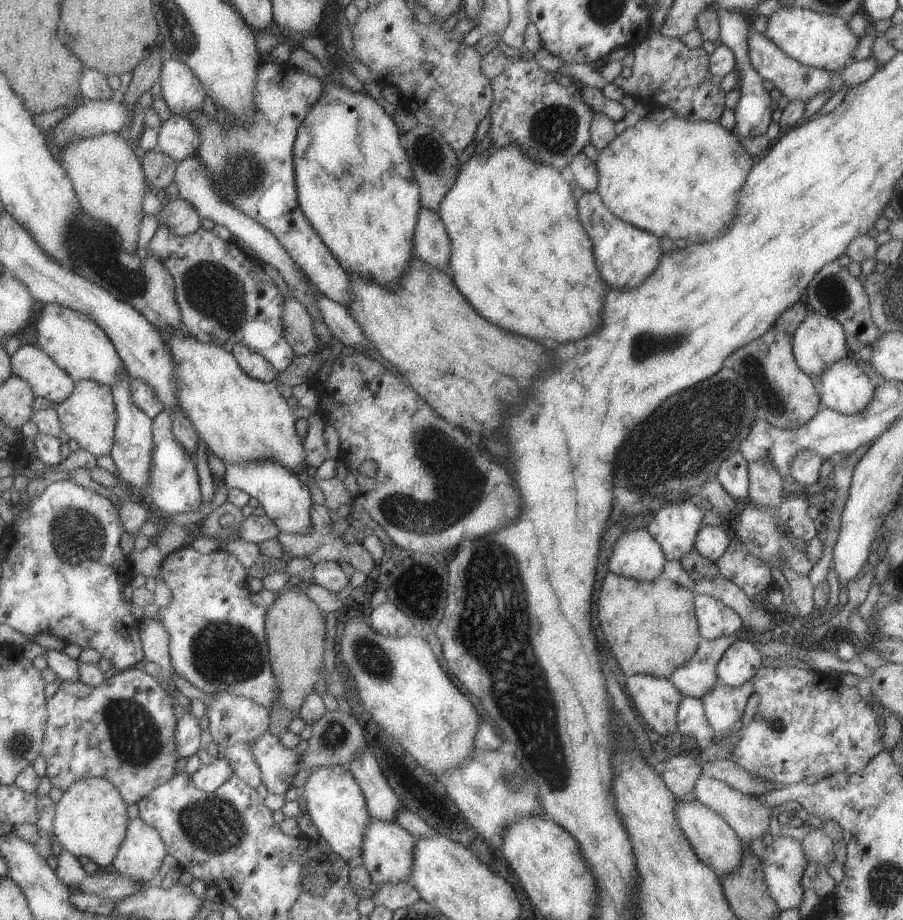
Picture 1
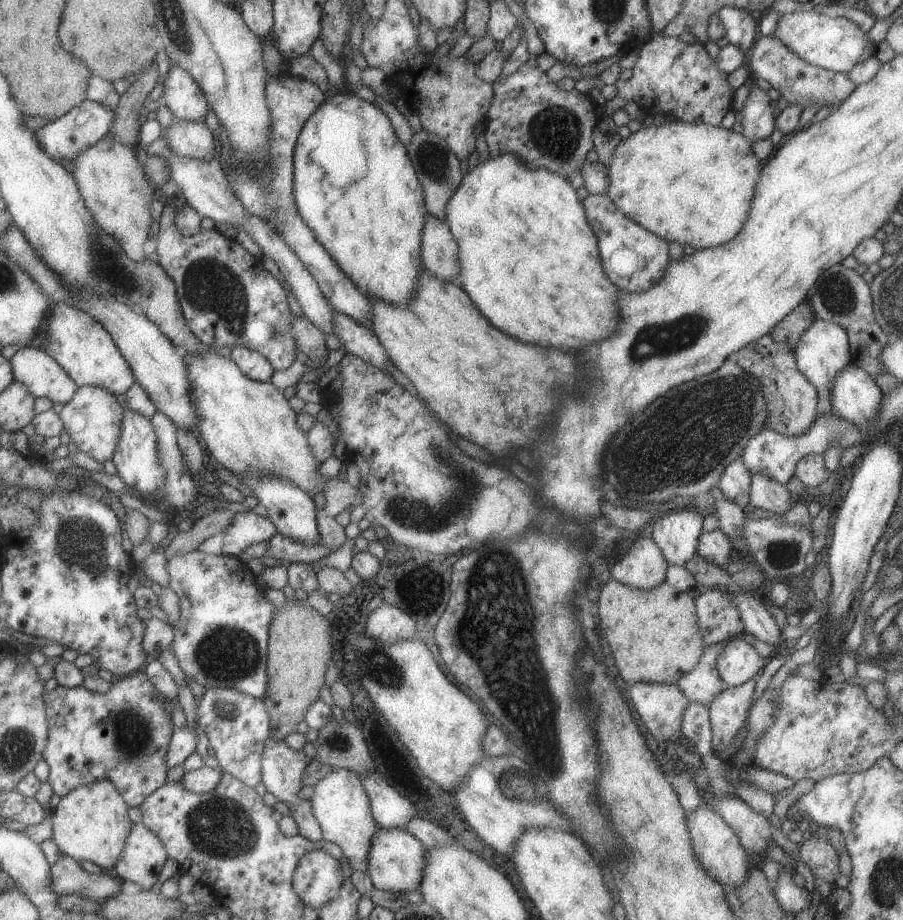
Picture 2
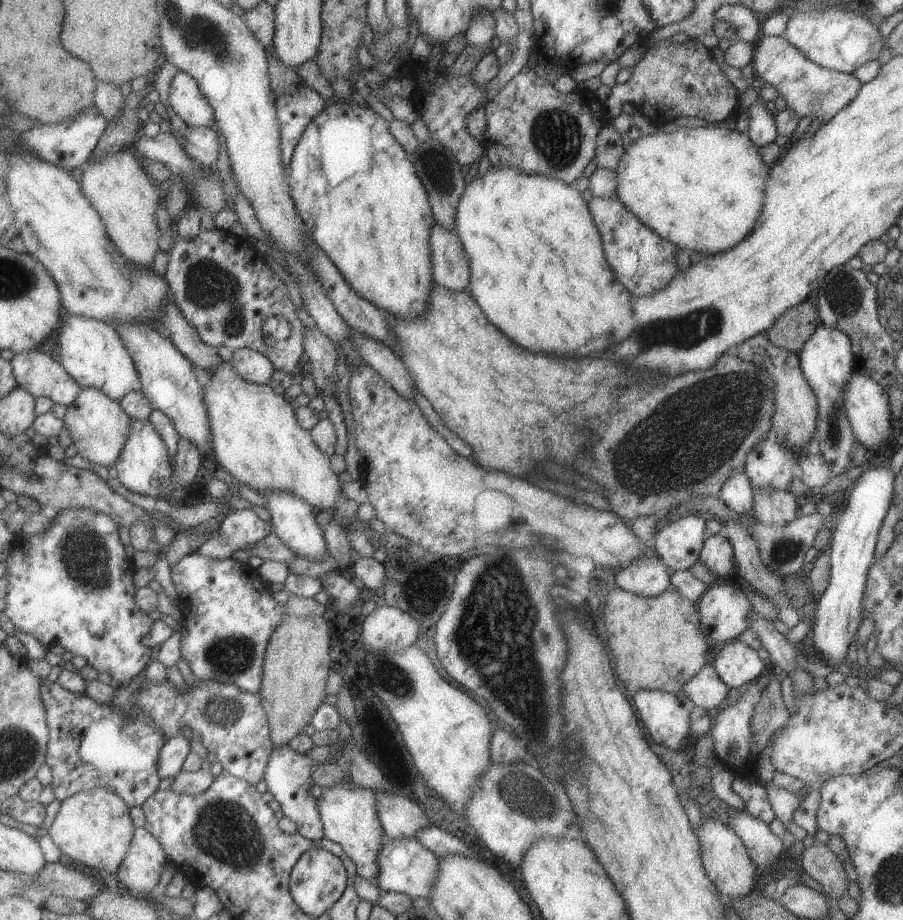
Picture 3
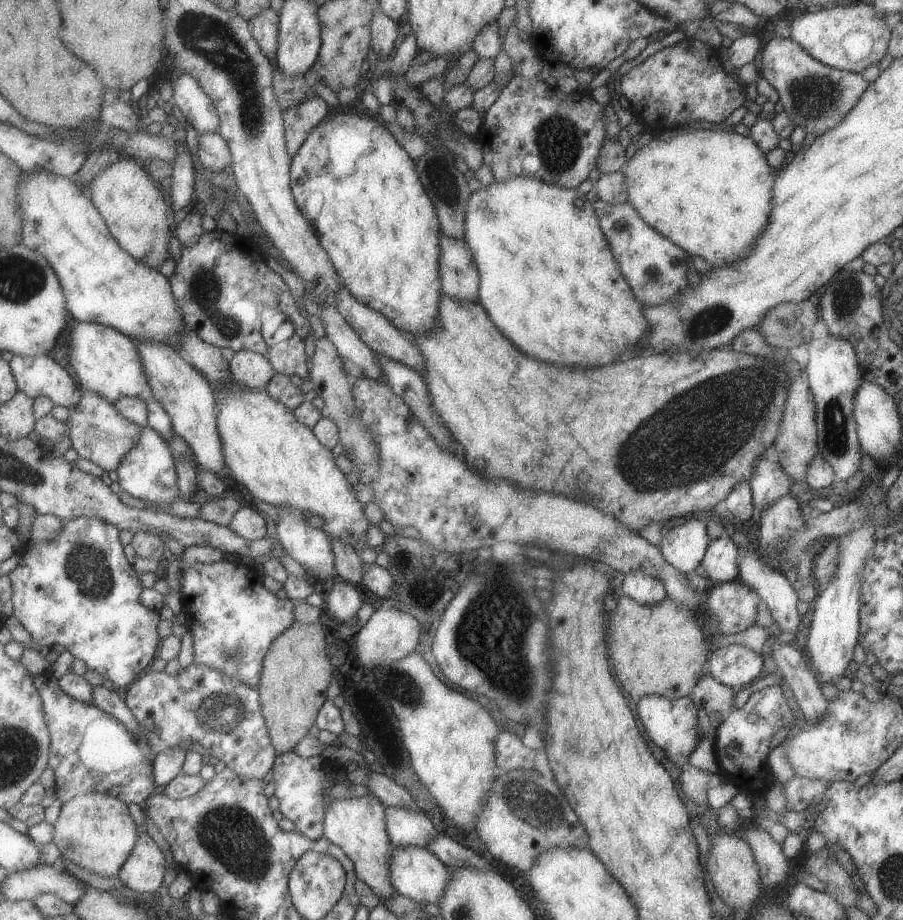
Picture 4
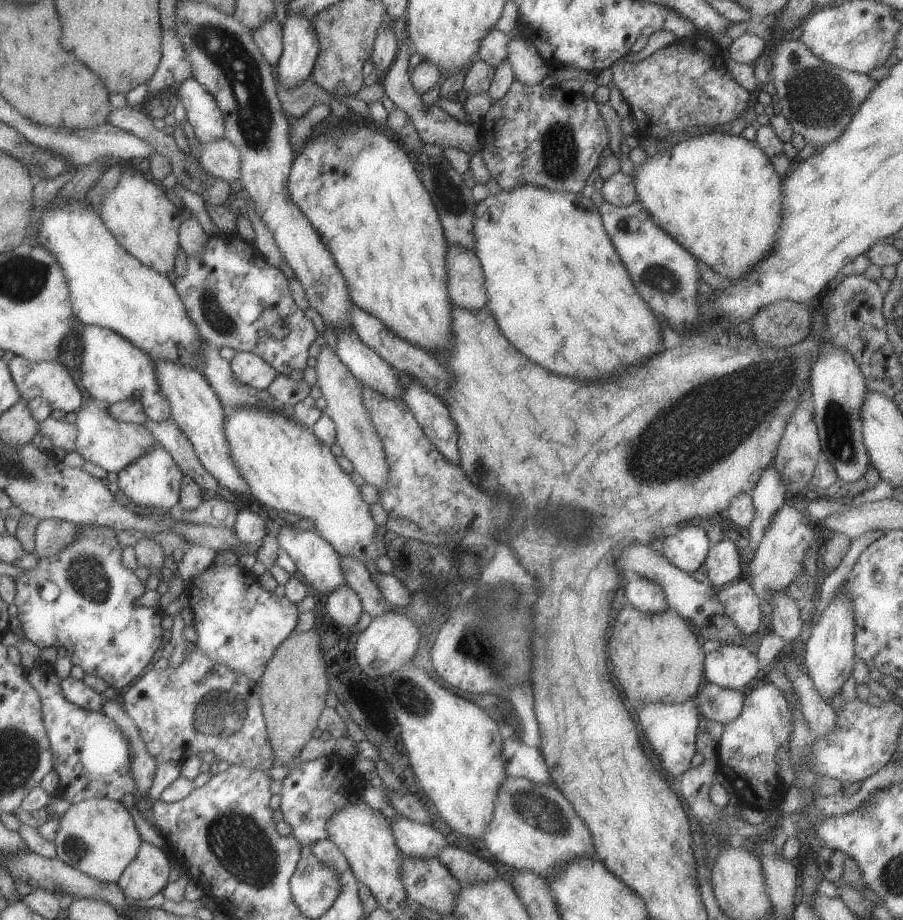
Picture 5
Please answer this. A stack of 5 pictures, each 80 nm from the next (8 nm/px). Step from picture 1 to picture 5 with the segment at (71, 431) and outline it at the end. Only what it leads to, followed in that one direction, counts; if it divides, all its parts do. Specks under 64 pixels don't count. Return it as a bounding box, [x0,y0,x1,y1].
[75,400,156,474]

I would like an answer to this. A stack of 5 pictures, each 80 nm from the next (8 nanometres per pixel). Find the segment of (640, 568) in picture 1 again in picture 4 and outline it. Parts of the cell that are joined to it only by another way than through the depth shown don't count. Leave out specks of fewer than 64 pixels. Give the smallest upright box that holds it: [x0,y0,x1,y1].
[620,570,665,604]

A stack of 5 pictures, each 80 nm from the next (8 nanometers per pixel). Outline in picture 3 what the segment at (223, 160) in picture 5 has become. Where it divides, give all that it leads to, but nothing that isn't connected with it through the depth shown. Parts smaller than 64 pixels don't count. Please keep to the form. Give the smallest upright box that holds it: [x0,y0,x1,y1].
[181,126,219,168]

